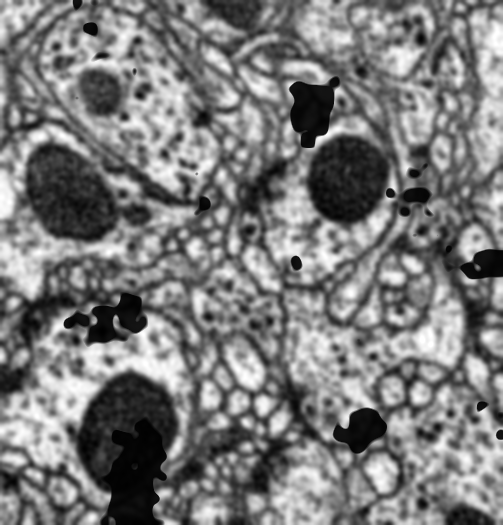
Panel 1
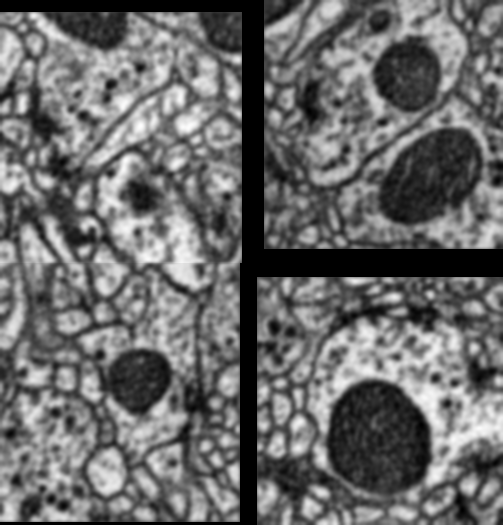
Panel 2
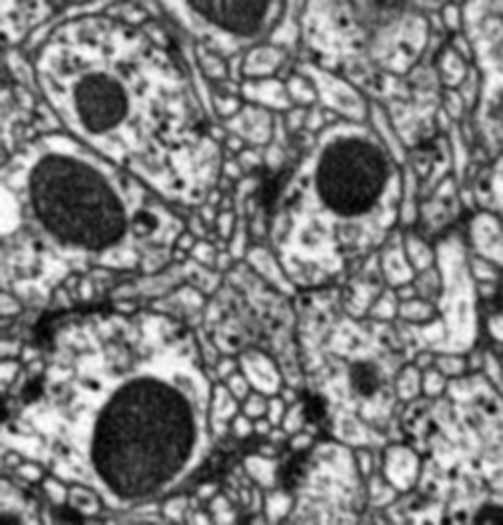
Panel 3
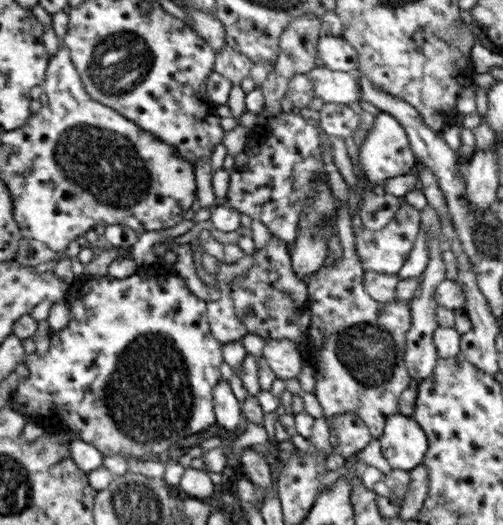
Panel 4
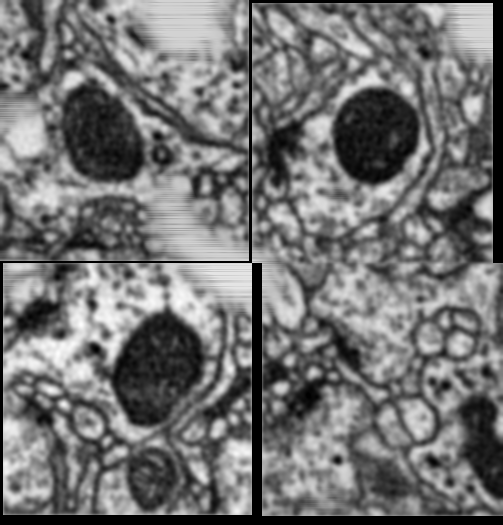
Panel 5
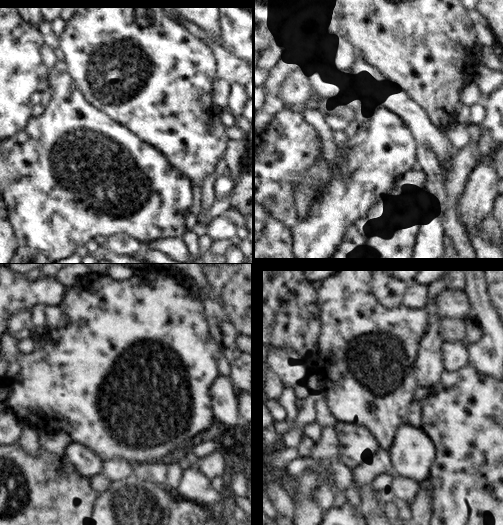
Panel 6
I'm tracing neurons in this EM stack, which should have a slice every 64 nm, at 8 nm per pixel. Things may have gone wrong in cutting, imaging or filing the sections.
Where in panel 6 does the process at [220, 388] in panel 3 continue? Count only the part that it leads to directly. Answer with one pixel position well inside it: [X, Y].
[224, 393]

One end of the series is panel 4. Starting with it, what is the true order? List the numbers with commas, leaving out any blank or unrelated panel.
4, 6, 2, 3, 1, 5

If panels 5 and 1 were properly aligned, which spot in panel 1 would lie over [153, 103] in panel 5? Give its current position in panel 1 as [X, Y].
[117, 160]

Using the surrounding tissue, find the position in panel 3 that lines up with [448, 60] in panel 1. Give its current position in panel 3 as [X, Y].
[446, 54]

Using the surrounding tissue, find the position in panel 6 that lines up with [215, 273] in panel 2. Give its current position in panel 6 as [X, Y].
[292, 244]

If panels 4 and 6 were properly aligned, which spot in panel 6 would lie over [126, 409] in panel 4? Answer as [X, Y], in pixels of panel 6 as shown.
[125, 410]

